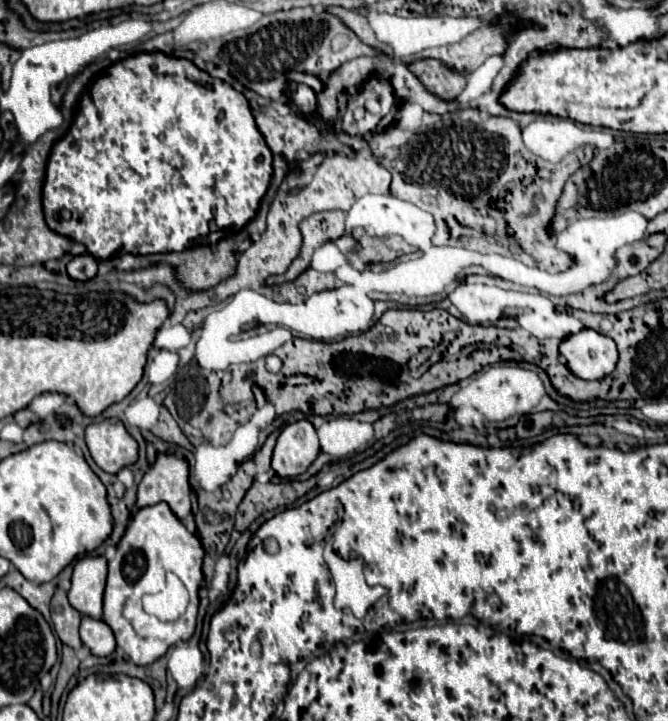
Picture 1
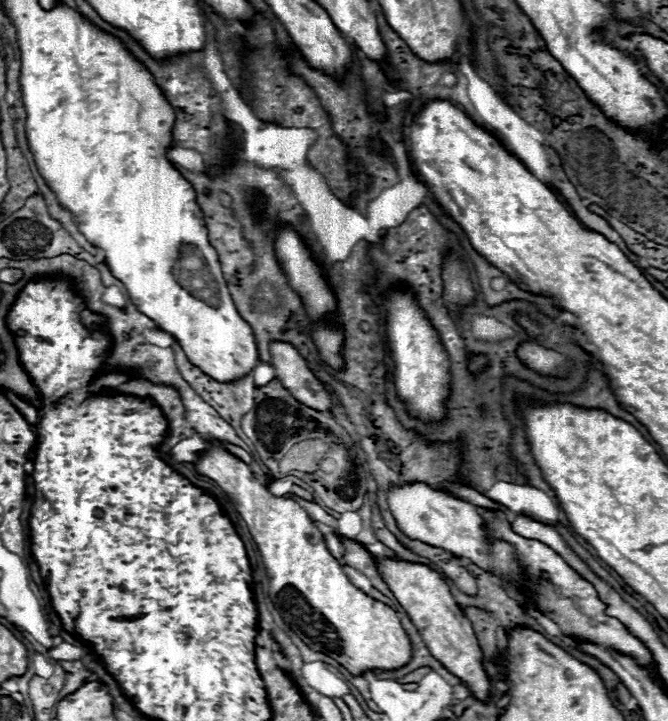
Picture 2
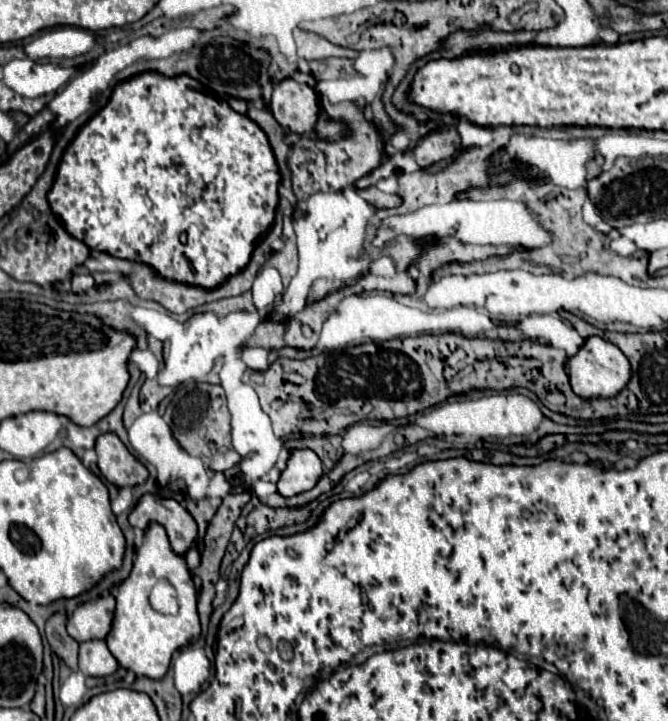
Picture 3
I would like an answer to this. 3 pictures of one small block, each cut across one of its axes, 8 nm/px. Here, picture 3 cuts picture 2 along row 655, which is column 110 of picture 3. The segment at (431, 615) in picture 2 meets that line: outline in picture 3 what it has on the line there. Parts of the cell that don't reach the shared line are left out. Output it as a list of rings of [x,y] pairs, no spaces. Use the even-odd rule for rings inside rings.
[[[106,432],[96,438],[96,454],[102,476],[116,486],[134,486],[148,478],[146,466],[128,452],[114,432]]]

